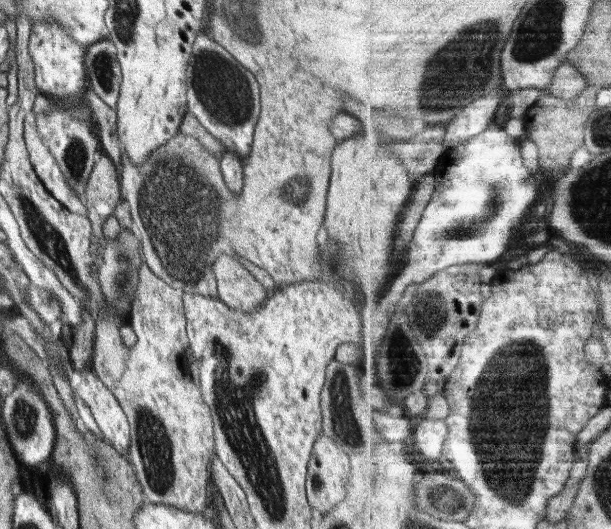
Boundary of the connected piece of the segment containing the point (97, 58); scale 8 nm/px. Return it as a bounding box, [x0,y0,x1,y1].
[84,37,122,110]

